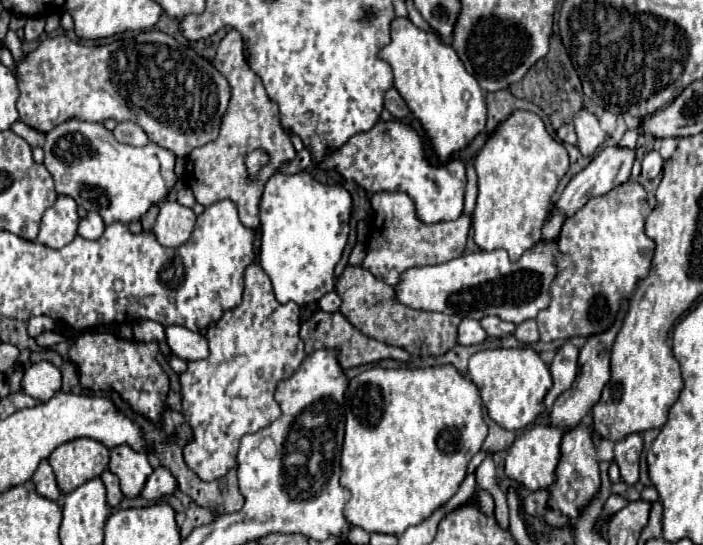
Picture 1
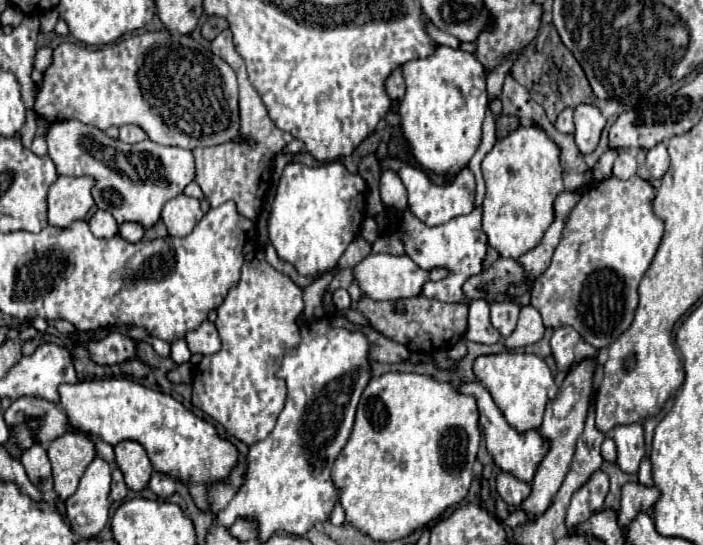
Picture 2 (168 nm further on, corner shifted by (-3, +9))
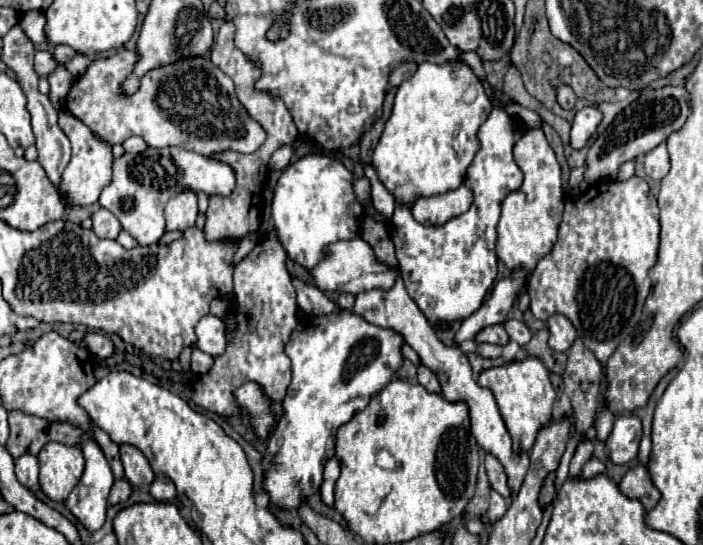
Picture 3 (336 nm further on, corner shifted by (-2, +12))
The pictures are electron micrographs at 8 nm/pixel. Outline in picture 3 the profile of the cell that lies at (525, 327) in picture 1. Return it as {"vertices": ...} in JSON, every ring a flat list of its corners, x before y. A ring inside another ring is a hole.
{"vertices":[[477,344,475,352,479,356,483,356,483,358,499,358,501,352,503,352,503,348,501,346,495,346,495,344]]}

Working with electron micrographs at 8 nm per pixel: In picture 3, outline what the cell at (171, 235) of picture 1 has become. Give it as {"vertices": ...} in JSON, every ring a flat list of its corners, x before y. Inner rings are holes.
{"vertices":[[187,190,171,198,165,206,167,230,187,230,197,220,197,194]]}

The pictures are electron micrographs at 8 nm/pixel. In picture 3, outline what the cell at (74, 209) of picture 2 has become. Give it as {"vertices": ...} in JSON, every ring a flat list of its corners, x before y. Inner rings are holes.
{"vertices":[[59,110,57,114,59,118,59,128,65,132,65,136,71,142,71,160,63,172,63,182,61,188,65,188,65,194,69,196,69,204,71,206,87,206,99,200,101,190,111,184,111,172,113,172,113,152,111,152,111,144,101,142,99,138,93,136,93,132,79,120,75,118,71,112,67,110]]}

